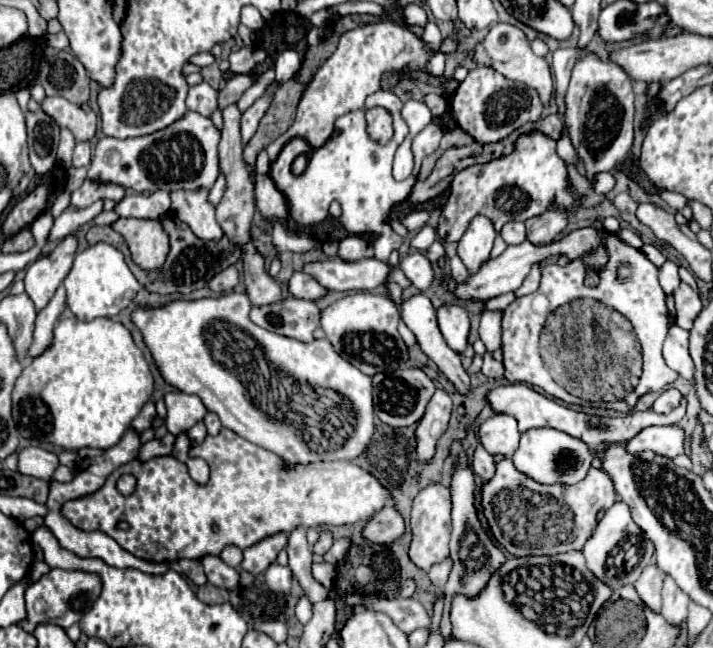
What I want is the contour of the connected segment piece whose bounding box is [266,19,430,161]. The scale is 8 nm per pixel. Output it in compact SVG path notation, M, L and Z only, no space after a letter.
M384 19L380 23L346 31L340 37L334 55L324 63L324 67L320 67L320 71L314 75L308 89L304 91L296 111L296 119L290 125L290 129L284 135L280 135L270 147L266 147L270 161L278 157L280 149L292 137L302 137L312 147L322 147L332 135L332 125L336 117L350 113L354 109L362 109L366 95L381 89L380 81L384 71L424 69L428 65L428 59L430 53L424 49L424 41L418 39L412 31L408 31L408 27L402 25L400 21Z

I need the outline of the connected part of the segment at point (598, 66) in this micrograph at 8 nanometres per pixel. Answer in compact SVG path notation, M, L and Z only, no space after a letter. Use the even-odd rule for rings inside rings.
M594 51L578 57L572 69L572 83L566 93L568 135L582 157L588 179L600 171L612 171L626 159L634 143L634 93L630 77L612 61L600 59Z

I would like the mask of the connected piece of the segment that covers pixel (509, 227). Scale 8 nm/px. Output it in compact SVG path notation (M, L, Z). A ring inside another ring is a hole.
M514 221L514 223L506 223L500 231L502 239L508 243L508 245L518 245L522 241L526 241L526 229L524 229L524 223L520 221Z

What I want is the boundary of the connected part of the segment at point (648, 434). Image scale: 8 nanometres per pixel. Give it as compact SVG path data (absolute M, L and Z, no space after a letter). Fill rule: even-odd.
M664 425L664 427L648 427L642 429L632 441L626 443L630 453L640 453L640 451L654 451L664 457L678 457L684 453L684 443L686 443L686 433L678 425Z

